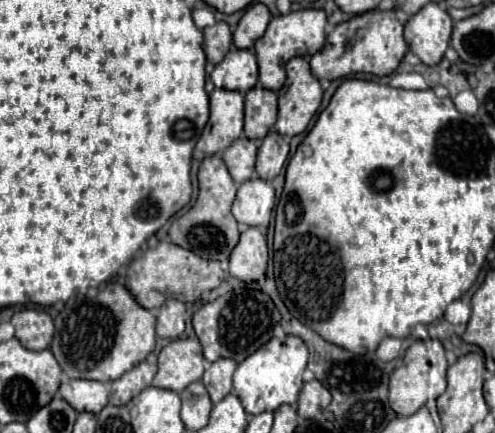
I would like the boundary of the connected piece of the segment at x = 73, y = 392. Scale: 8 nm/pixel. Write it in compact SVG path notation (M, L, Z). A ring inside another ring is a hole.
M69 379L63 381L59 387L59 395L79 413L89 411L97 415L109 399L107 385L101 381L87 381L87 379Z

